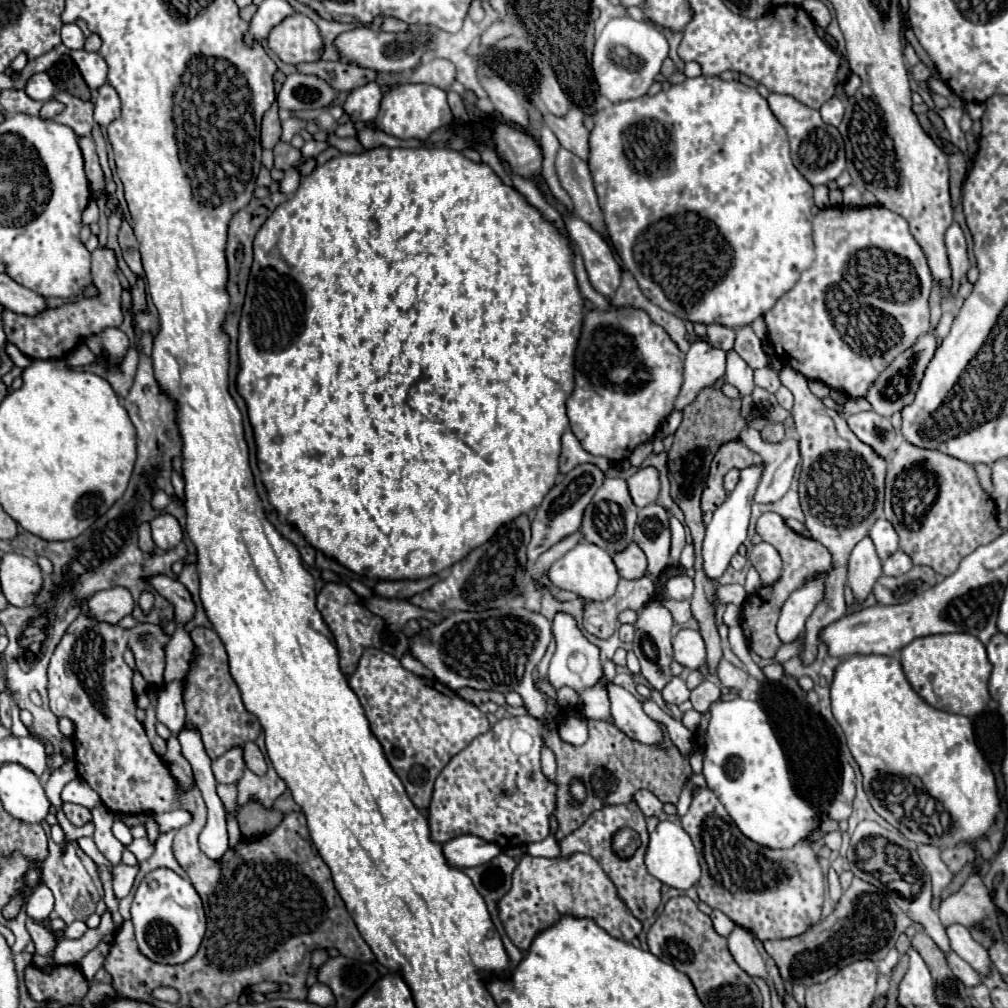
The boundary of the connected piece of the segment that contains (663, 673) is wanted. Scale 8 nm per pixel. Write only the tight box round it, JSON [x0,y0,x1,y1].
[633,602,673,690]

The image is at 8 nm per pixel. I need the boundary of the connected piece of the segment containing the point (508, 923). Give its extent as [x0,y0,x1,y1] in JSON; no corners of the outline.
[499,852,643,952]

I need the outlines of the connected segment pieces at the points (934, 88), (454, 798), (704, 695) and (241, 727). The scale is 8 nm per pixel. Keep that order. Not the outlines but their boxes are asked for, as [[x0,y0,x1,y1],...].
[[927,76,952,98],[429,716,557,850],[691,680,721,714],[183,628,261,760]]

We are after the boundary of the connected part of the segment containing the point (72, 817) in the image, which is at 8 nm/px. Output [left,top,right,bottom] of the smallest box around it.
[63,802,91,826]

